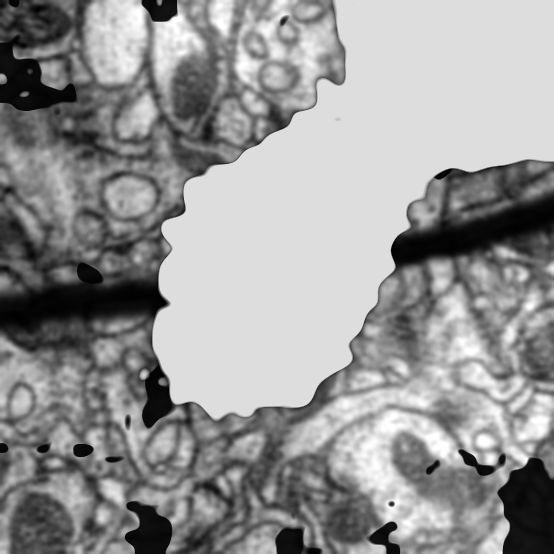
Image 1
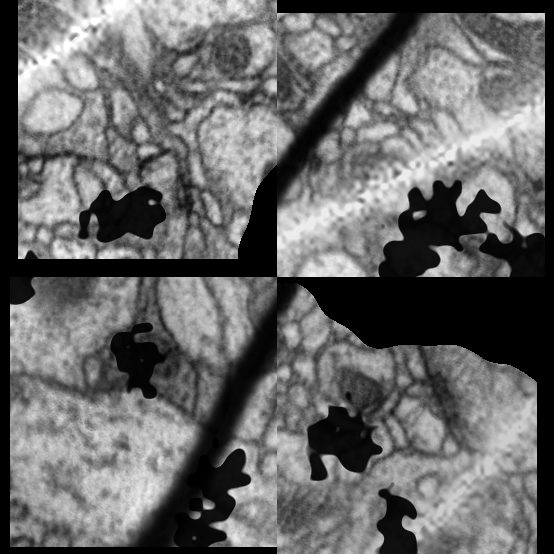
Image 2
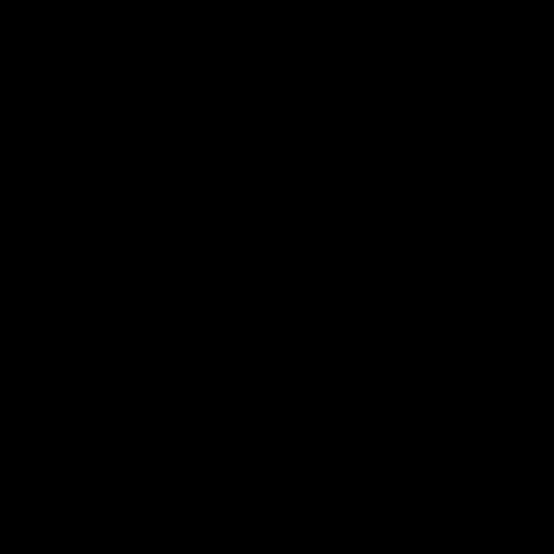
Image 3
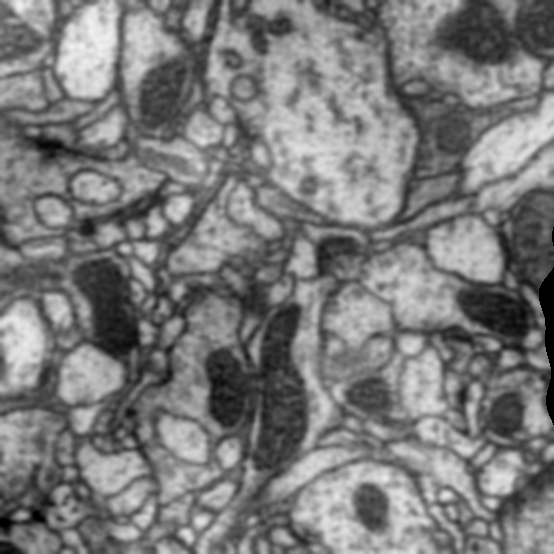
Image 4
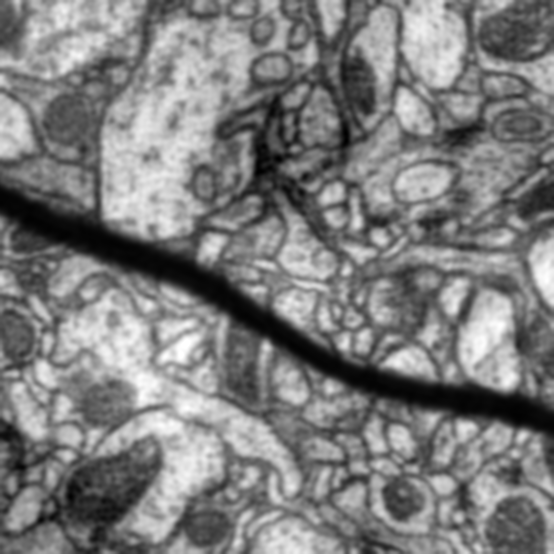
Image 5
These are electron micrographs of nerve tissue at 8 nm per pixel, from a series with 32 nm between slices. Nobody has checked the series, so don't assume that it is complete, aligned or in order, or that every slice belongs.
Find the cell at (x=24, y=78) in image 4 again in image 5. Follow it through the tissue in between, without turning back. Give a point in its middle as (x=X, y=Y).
(x=498, y=87)

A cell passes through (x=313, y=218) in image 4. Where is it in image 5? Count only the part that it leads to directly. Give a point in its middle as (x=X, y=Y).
(x=247, y=211)

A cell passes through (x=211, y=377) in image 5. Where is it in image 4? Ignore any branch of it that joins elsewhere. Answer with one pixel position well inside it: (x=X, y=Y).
(x=349, y=439)

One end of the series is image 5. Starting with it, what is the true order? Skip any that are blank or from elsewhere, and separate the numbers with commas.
5, 1, 2, 4

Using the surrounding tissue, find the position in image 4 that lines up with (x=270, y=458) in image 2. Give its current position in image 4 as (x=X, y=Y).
(x=387, y=341)

